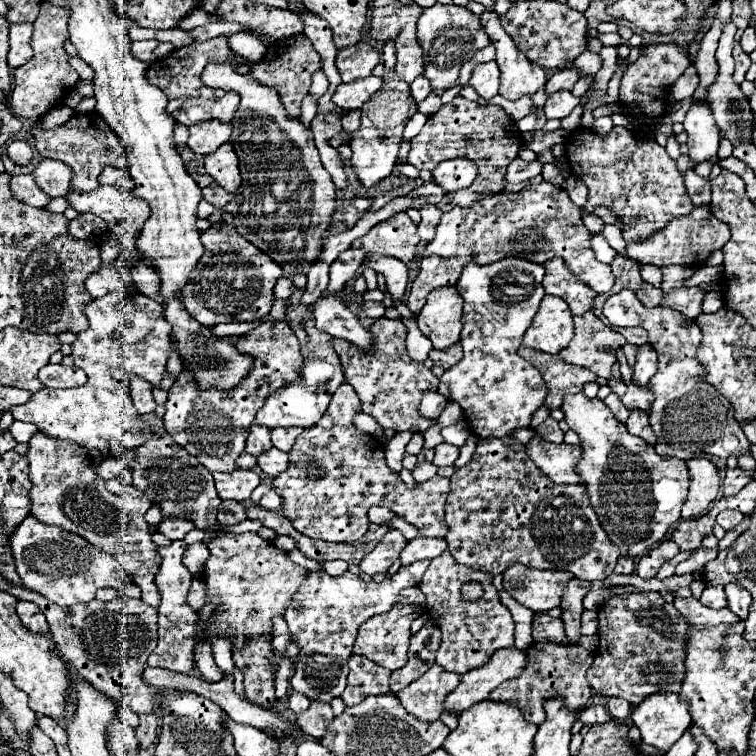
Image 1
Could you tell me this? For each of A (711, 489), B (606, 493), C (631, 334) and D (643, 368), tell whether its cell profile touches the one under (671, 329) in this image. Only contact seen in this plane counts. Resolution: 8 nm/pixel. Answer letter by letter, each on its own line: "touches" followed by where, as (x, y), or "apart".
A: touches (695, 457)
B: touches (666, 457)
C: touches (636, 325)
D: touches (657, 361)

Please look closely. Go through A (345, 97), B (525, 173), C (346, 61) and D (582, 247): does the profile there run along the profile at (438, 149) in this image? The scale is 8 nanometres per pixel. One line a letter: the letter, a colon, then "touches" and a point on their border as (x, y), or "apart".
A: apart
B: touches (507, 166)
C: apart
D: touches (473, 202)

